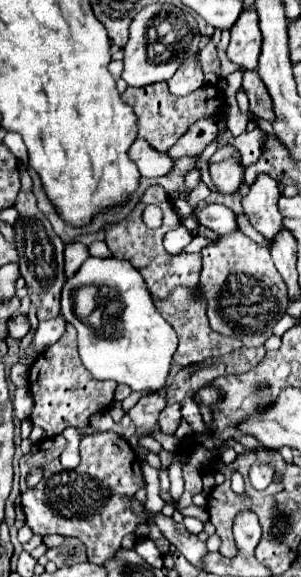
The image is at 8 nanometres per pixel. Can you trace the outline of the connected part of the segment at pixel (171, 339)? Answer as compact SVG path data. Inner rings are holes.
M87 258L79 272L65 282L63 294L61 294L61 314L69 324L73 324L79 332L83 332L85 324L75 316L73 302L75 294L81 286L109 286L117 288L123 302L123 312L115 320L115 338L101 338L99 342L79 342L79 356L85 364L85 368L97 378L97 380L115 380L127 384L133 392L149 392L155 394L167 384L167 376L171 372L173 354L177 350L177 334L175 328L157 312L151 294L147 292L147 286L143 284L143 276L127 264L127 260L119 258Z

